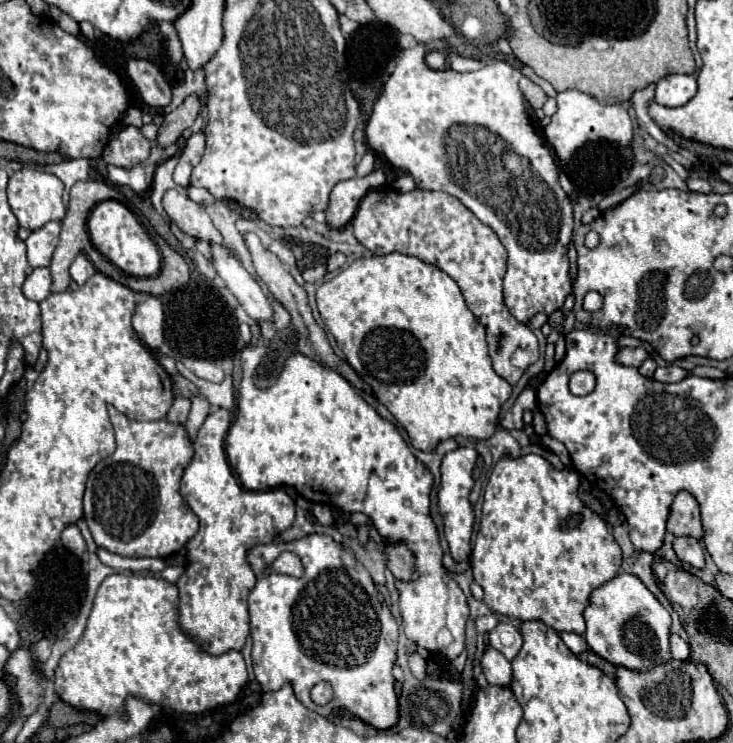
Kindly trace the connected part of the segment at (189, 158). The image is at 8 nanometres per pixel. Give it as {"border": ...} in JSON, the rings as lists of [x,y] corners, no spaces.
{"border":[[[196,132],[186,140],[186,146],[180,152],[180,162],[178,162],[176,172],[174,172],[174,182],[178,186],[190,184],[190,172],[200,162],[202,152],[204,152],[204,132]]]}

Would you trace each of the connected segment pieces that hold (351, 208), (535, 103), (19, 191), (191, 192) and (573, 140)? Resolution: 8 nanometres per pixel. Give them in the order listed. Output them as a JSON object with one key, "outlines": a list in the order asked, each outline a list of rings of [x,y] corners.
{"outlines":[[[[374,170],[362,178],[342,180],[334,186],[330,194],[330,204],[326,208],[326,222],[334,228],[346,226],[358,208],[358,202],[370,192],[370,188],[380,188],[384,184],[384,172]]],[[[526,76],[520,78],[520,90],[524,92],[524,96],[526,96],[526,100],[530,102],[532,108],[542,108],[544,102],[548,100],[544,90],[538,84],[534,84],[530,78],[526,78]]],[[[22,168],[18,172],[14,172],[8,180],[8,202],[12,212],[18,218],[18,224],[28,228],[28,230],[36,230],[52,220],[62,220],[64,218],[64,202],[62,202],[62,192],[64,192],[64,184],[58,176],[50,174],[50,172],[42,172],[42,170],[30,170],[30,168]]],[[[188,186],[188,198],[198,202],[198,204],[206,204],[206,206],[214,206],[216,198],[206,190],[206,188],[196,188],[196,186]]],[[[566,90],[560,92],[556,96],[558,102],[558,112],[552,116],[552,122],[544,128],[544,134],[548,136],[548,142],[552,144],[556,156],[566,162],[570,160],[570,156],[584,144],[590,140],[610,140],[622,146],[628,146],[632,142],[632,122],[628,112],[614,104],[614,106],[604,106],[598,104],[596,100],[592,100],[590,96],[578,92],[578,90]]]]}

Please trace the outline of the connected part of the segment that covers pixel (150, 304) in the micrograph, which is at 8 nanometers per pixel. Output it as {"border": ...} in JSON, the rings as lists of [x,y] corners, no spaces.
{"border":[[[148,296],[136,306],[132,326],[142,344],[156,350],[164,344],[164,308],[158,296]]]}

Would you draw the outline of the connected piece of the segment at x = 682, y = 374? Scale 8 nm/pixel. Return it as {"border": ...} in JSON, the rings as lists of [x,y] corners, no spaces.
{"border":[[[666,364],[666,366],[660,366],[656,372],[654,372],[654,378],[658,382],[680,382],[688,376],[688,370],[680,368],[680,366],[674,366],[674,364]]]}

